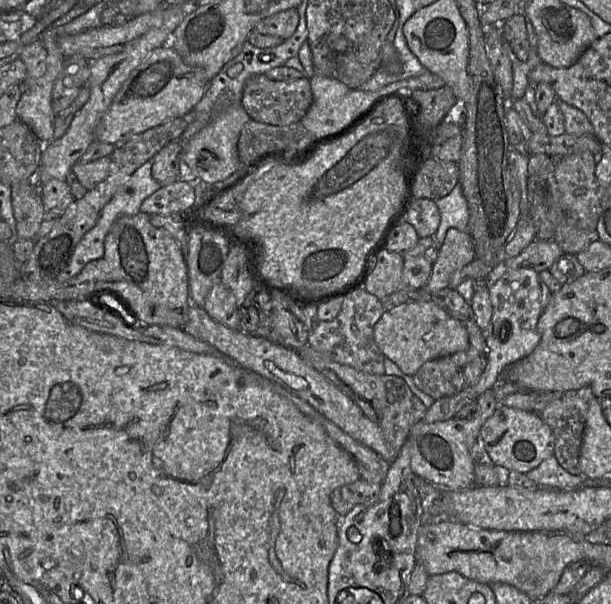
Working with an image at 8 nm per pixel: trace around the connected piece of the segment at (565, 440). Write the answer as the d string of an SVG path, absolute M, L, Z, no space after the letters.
M589 386L554 392L554 398L538 413L554 434L554 457L566 471L573 475L581 475L579 455L587 412L593 397L594 394Z

